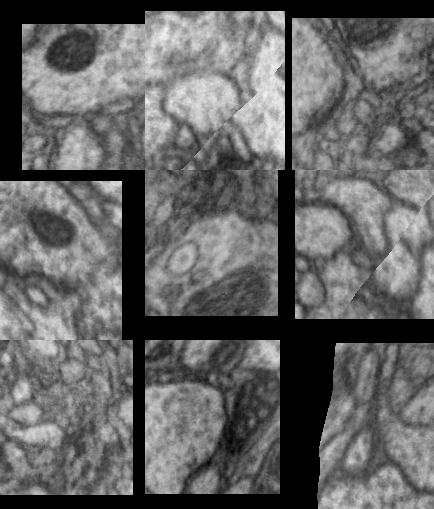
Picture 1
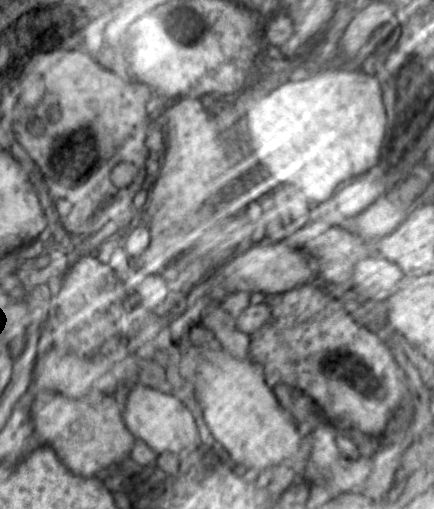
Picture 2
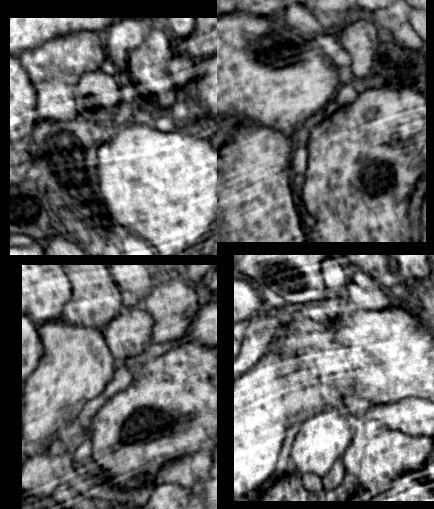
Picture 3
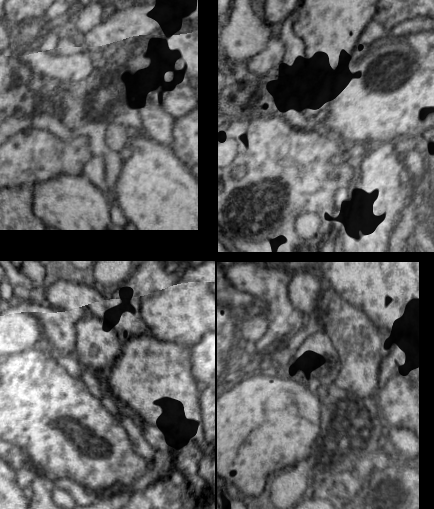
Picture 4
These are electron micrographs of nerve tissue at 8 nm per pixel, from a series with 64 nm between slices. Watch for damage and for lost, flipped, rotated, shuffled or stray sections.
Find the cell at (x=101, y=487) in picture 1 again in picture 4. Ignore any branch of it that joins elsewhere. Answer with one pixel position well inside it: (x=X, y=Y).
(x=116, y=134)

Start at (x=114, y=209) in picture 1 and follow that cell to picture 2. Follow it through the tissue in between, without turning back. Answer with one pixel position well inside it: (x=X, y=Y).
(x=433, y=379)

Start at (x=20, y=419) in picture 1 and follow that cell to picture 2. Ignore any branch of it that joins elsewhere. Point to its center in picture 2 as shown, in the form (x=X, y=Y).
(x=199, y=147)

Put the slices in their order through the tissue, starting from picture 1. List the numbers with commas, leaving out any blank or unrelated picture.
1, 4, 2, 3

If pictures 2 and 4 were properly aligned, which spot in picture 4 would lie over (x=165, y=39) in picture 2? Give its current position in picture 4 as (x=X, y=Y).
(x=360, y=93)

